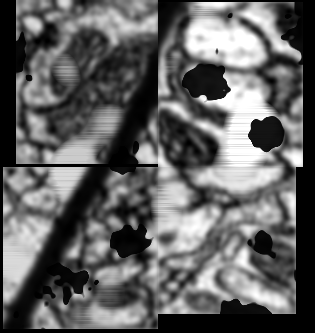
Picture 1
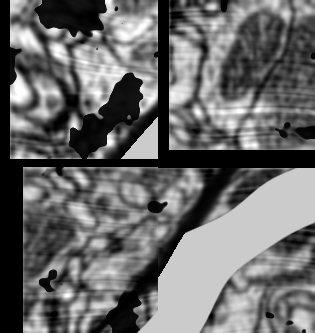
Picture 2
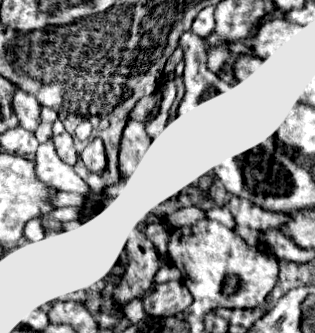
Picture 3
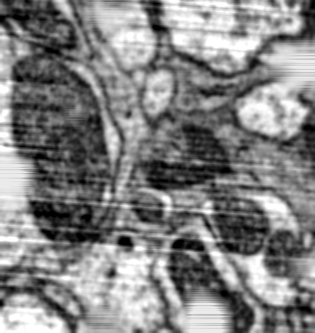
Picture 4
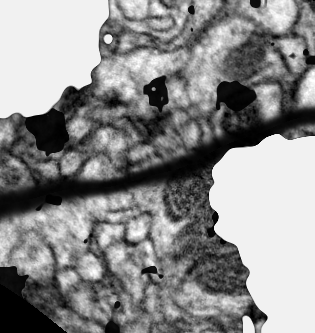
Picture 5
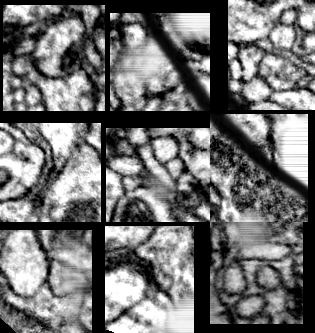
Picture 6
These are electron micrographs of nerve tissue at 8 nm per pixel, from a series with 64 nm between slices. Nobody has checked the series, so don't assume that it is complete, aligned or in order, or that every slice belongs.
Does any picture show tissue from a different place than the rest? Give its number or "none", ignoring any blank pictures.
4

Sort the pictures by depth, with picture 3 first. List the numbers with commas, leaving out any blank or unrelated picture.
3, 1, 5, 6, 2

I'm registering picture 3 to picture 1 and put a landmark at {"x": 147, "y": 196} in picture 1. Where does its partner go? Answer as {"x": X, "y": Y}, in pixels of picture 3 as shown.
{"x": 193, "y": 219}

